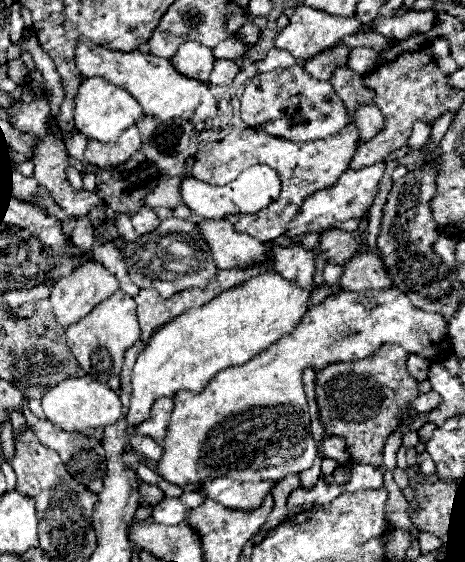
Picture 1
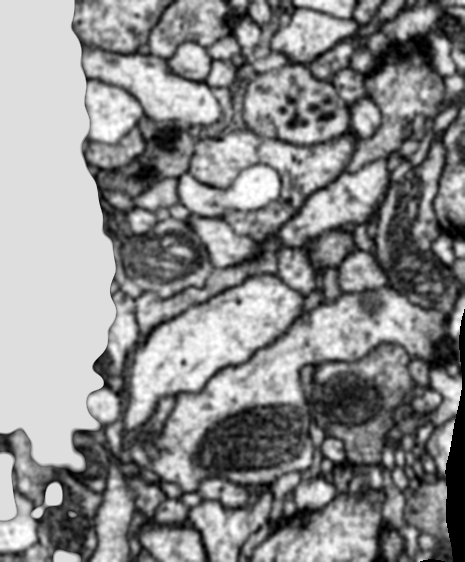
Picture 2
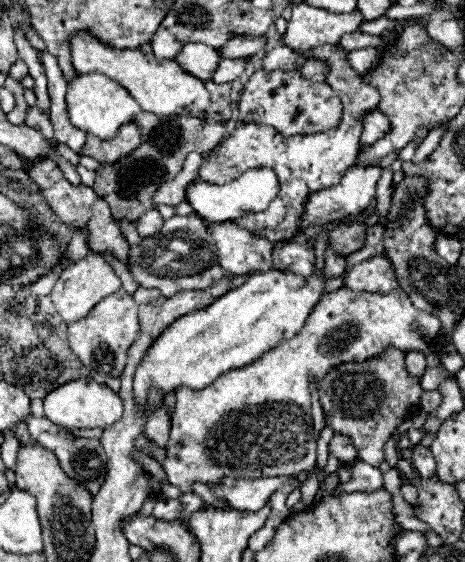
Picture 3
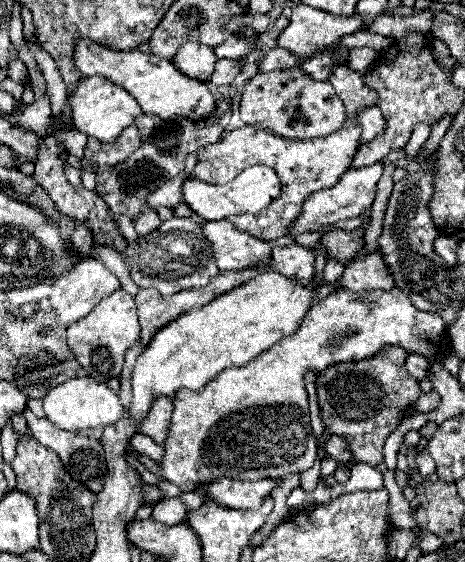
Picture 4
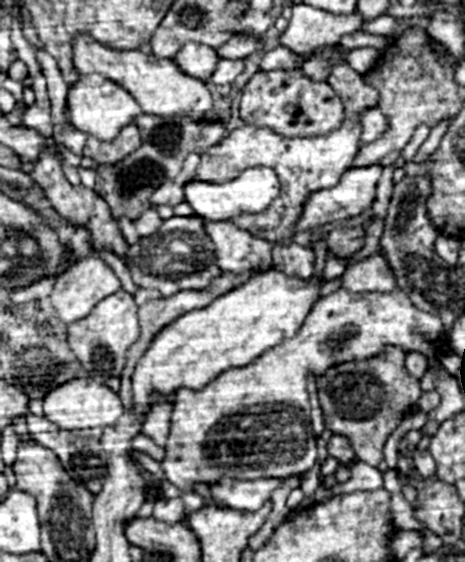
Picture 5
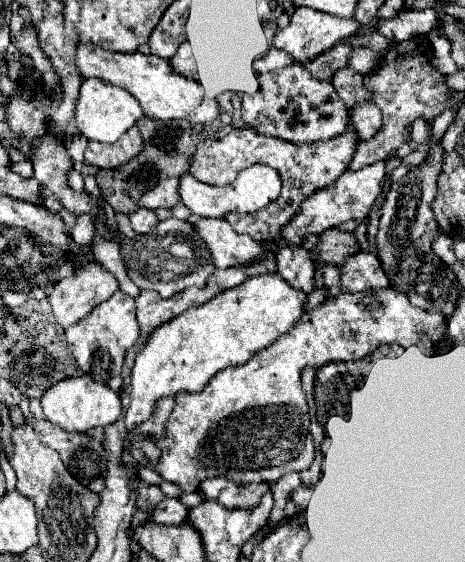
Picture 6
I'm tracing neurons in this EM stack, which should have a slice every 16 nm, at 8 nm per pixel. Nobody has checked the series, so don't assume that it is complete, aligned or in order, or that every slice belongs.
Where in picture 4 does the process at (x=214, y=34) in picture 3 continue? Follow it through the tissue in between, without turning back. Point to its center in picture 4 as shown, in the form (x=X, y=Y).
(x=207, y=15)

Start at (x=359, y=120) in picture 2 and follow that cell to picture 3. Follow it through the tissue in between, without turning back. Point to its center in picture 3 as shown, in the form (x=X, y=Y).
(x=375, y=127)

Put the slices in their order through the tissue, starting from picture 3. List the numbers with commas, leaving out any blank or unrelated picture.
3, 5, 4, 1, 6, 2

